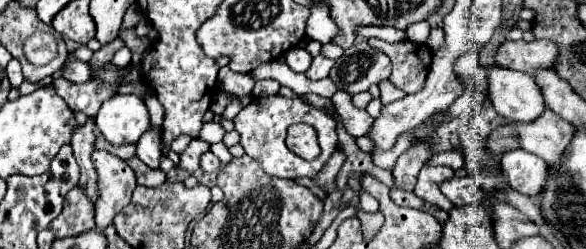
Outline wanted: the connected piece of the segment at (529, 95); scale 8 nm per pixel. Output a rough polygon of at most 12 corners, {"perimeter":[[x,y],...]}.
{"perimeter":[[486,67],[498,115],[530,123],[544,113],[530,75]]}

